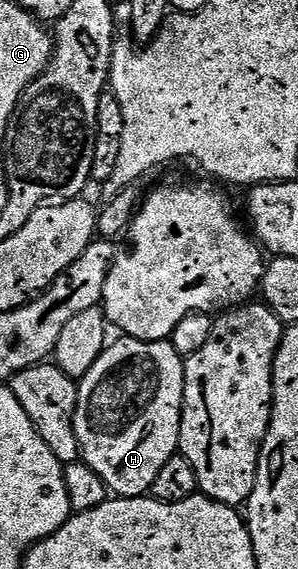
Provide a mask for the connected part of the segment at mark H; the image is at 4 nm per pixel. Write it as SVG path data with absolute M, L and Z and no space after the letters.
M127 336L117 337L111 344L104 347L102 356L90 368L88 375L79 379L80 405L76 407L76 435L80 441L80 452L85 466L90 467L107 484L113 495L122 498L139 498L151 491L154 480L170 459L177 457L180 448L180 415L184 412L184 363L185 359L172 347L171 341L143 342Z

